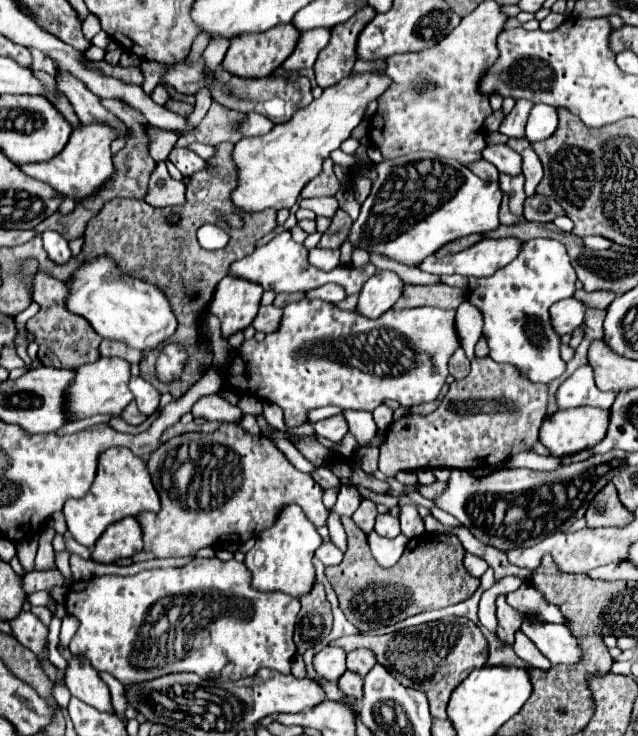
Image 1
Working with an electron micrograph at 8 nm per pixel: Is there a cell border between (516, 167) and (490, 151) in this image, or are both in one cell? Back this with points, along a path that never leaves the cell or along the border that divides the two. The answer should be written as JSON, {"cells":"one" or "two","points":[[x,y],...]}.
{"cells":"one","points":[[496,160]]}

